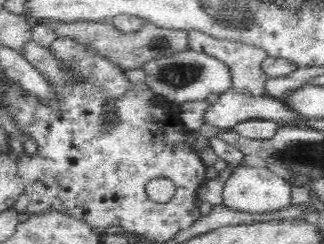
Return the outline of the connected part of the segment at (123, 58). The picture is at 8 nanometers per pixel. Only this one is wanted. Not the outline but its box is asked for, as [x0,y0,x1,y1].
[46,21,189,70]

